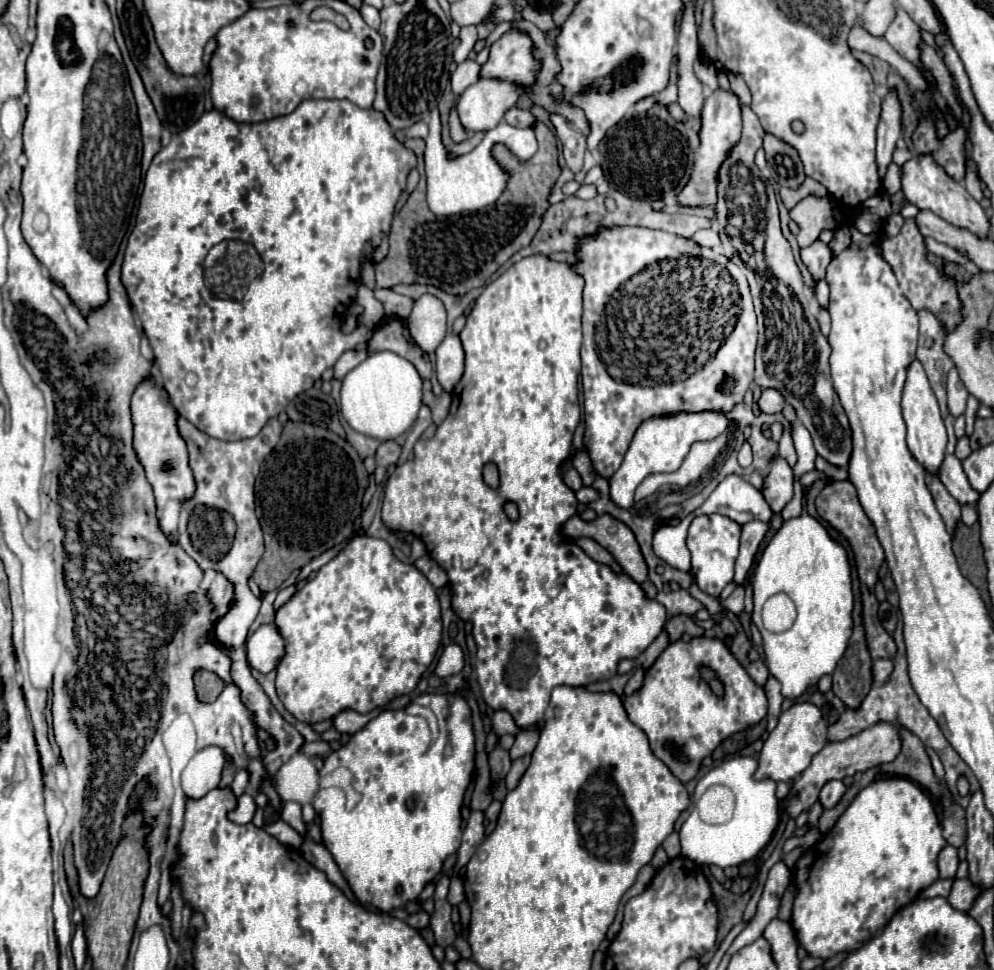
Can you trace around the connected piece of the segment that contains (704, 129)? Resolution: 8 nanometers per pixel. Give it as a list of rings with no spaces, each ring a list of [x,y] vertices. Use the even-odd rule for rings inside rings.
[[[715,89],[711,97],[705,99],[703,105],[703,117],[701,117],[701,133],[699,133],[699,151],[695,161],[695,171],[691,175],[691,181],[687,187],[677,195],[677,201],[681,205],[705,205],[715,201],[715,173],[719,165],[723,163],[723,157],[727,157],[727,149],[735,145],[741,137],[741,103],[739,97],[733,91]]]

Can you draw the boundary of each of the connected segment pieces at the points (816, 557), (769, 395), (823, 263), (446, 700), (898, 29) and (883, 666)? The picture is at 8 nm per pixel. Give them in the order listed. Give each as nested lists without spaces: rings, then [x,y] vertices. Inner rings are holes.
[[[807,511],[785,521],[757,563],[753,575],[753,605],[751,619],[763,637],[765,665],[781,683],[783,697],[797,699],[809,687],[817,685],[823,675],[835,671],[853,633],[853,583],[845,547]],[[775,593],[787,593],[797,607],[797,619],[785,633],[769,633],[761,623],[761,607]]]
[[[765,389],[757,401],[761,413],[779,413],[785,405],[781,393],[777,389]]]
[[[817,239],[809,247],[801,249],[801,261],[807,265],[813,279],[821,279],[821,277],[825,277],[825,269],[831,261],[831,249],[827,243]]]
[[[425,693],[403,709],[382,711],[375,721],[369,721],[361,731],[357,731],[347,745],[325,759],[319,775],[327,775],[337,767],[347,767],[355,773],[355,787],[363,797],[355,809],[347,811],[343,797],[339,801],[329,799],[325,797],[325,789],[315,795],[313,807],[321,821],[323,845],[333,855],[361,905],[371,905],[383,913],[405,909],[405,905],[417,899],[423,887],[437,877],[443,861],[453,855],[461,843],[463,795],[475,771],[471,709],[461,695]]]
[[[897,7],[895,19],[891,21],[891,25],[889,25],[889,29],[885,31],[883,39],[885,39],[899,55],[903,55],[907,61],[911,61],[913,65],[919,63],[919,51],[917,51],[917,45],[919,45],[919,41],[921,41],[919,27],[915,25],[915,21],[913,21],[901,7]]]
[[[879,659],[873,663],[873,673],[877,683],[885,683],[893,671],[893,661],[891,659]]]

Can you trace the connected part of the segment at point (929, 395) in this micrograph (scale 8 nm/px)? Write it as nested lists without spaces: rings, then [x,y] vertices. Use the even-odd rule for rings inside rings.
[[[913,361],[907,373],[907,383],[903,391],[903,419],[907,423],[907,445],[911,455],[921,463],[921,467],[929,475],[939,475],[939,469],[945,459],[945,447],[947,447],[947,431],[939,413],[937,399],[931,391],[931,385],[927,381],[927,375],[919,361]]]

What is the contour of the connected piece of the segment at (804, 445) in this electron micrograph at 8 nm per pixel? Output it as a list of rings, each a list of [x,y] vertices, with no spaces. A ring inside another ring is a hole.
[[[791,423],[791,437],[793,437],[793,443],[795,443],[795,451],[797,451],[797,465],[793,467],[795,475],[799,477],[801,473],[807,473],[807,471],[813,471],[815,469],[815,457],[817,457],[817,451],[813,447],[813,439],[809,435],[809,431],[805,429],[805,425],[801,423]]]

